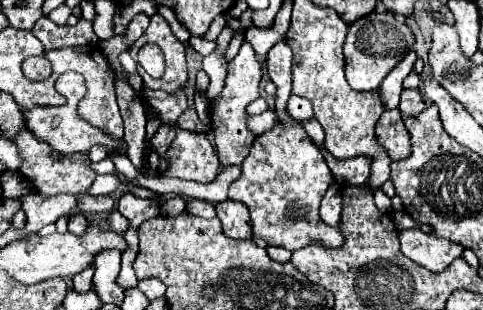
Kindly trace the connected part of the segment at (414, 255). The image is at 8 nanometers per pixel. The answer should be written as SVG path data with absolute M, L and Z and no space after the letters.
M410 228L400 232L402 252L424 266L430 272L442 272L456 258L462 256L464 248L452 240L444 240L432 234L424 234L420 228Z

